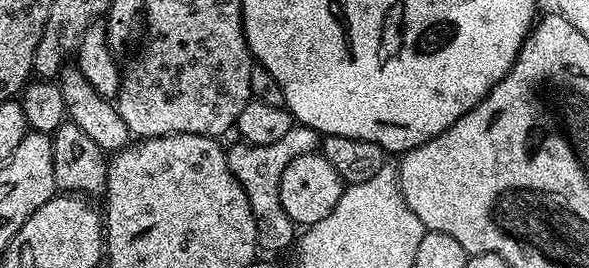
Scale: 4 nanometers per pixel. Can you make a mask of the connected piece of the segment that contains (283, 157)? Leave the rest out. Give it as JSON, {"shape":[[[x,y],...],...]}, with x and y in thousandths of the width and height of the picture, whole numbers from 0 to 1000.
{"shape":[[[501,466],[472,526],[460,537],[428,537],[404,526],[404,537],[385,560],[384,597],[414,720],[421,735],[421,765],[428,765],[428,810],[435,810],[435,884],[438,918],[450,937],[479,937],[497,925],[503,903],[503,836],[489,795],[482,795],[482,765],[475,765],[475,660],[482,660],[482,631],[503,586],[531,578],[542,560],[543,507],[526,474]]]}

